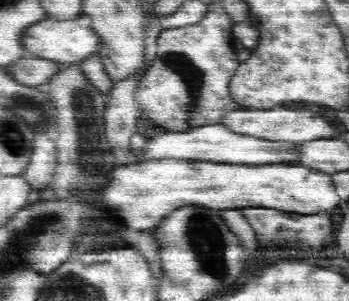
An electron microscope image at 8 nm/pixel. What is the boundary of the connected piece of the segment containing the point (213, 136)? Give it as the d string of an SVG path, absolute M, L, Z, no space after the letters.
M206 125L185 132L166 130L166 133L159 133L156 137L147 136L142 161L172 157L222 163L252 163L252 165L258 165L258 163L262 163L262 165L264 163L295 163L297 160L295 147L298 144L299 142L268 141L251 135L240 135L222 125Z

